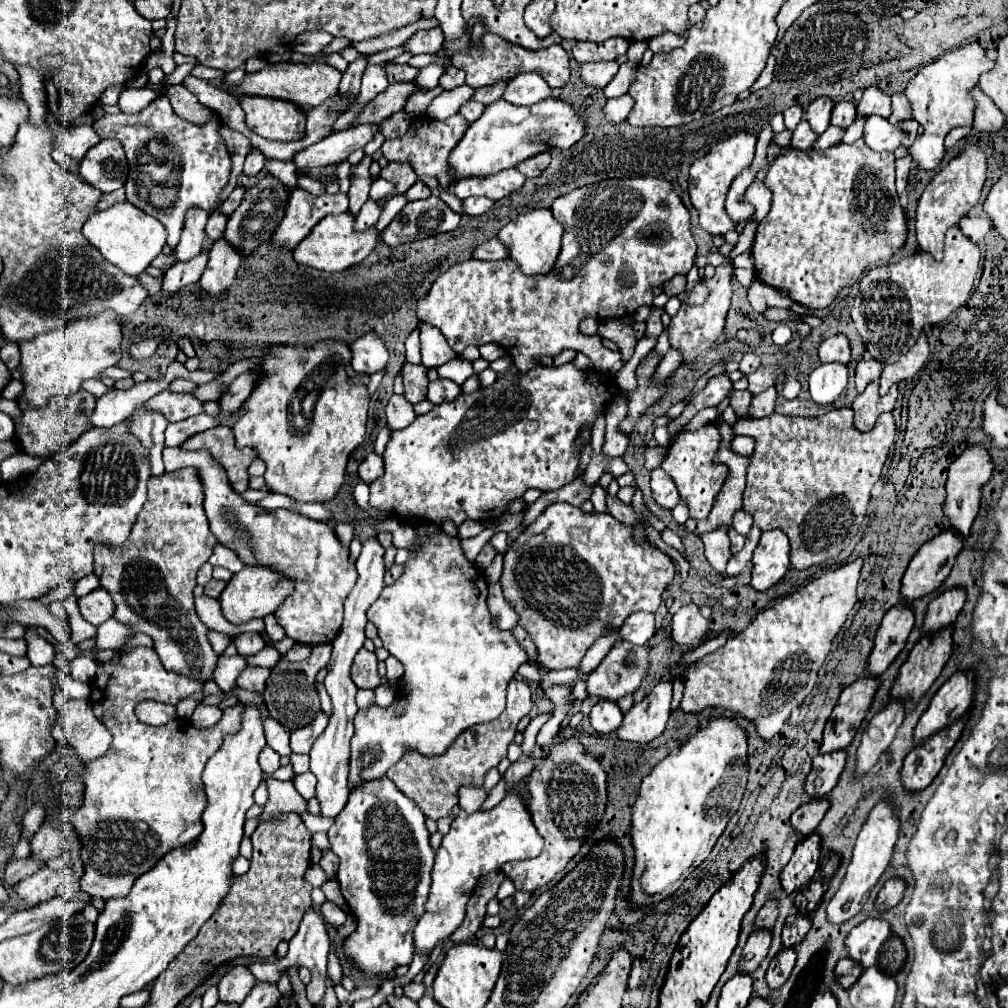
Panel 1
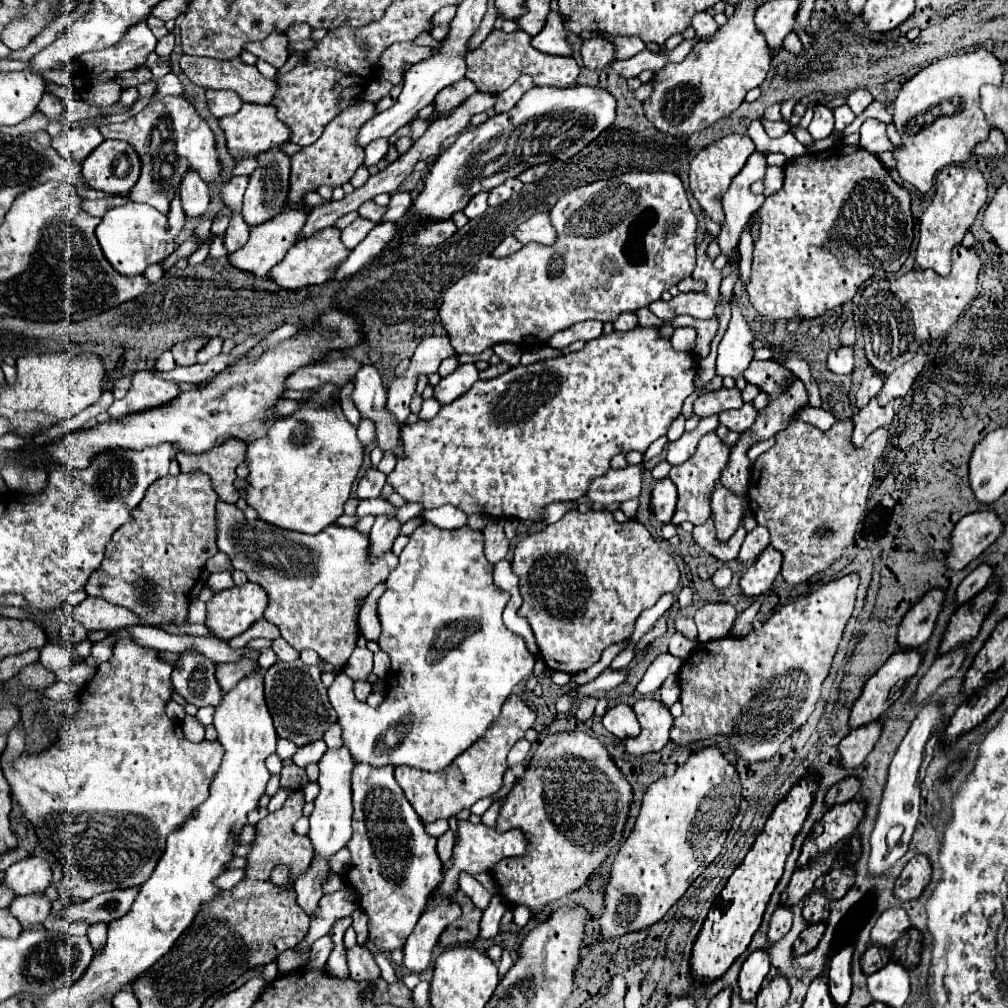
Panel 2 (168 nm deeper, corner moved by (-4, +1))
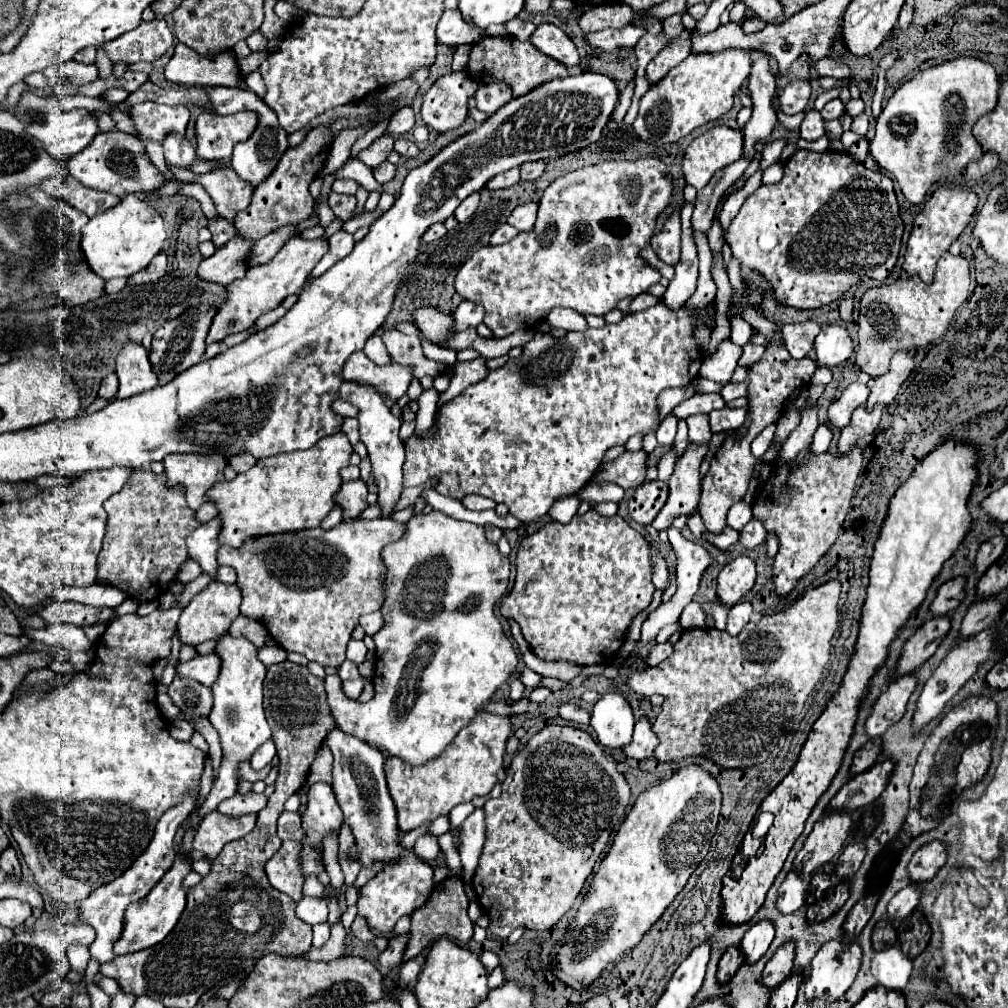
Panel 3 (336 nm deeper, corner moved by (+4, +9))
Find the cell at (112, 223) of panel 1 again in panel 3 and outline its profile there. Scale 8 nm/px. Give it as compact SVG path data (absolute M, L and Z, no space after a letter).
M125 196L117 206L93 216L81 230L81 250L89 268L103 280L131 276L149 266L163 250L165 224L163 218L141 198Z

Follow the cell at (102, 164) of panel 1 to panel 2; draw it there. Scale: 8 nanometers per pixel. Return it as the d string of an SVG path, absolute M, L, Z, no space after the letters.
M105 140L81 164L89 186L105 194L125 194L139 178L139 156L121 140Z

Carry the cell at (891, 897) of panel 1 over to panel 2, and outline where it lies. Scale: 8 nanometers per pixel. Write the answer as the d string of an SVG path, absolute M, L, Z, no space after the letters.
M915 856L907 862L901 876L895 882L895 898L909 902L917 898L931 880L931 864L927 856Z

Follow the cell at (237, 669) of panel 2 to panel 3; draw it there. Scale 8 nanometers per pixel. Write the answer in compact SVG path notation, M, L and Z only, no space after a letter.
M215 654L195 656L185 664L177 664L177 676L197 680L203 686L213 686L213 682L217 680L219 668L221 668L221 660Z

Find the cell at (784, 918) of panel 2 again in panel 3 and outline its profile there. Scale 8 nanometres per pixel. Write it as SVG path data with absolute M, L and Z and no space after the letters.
M791 870L785 878L785 882L779 888L779 898L777 898L777 908L783 914L797 912L805 904L805 894L807 894L809 880L803 878L797 870Z

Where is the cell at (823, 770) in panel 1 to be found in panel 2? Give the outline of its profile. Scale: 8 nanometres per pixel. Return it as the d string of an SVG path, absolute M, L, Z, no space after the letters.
M873 722L873 724L867 724L867 726L861 726L853 732L849 732L843 740L841 740L841 746L837 748L839 750L839 756L841 756L841 768L847 768L847 770L853 770L857 766L863 764L865 756L871 752L873 744L877 742L881 734L881 724L879 722Z

